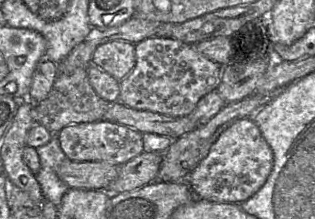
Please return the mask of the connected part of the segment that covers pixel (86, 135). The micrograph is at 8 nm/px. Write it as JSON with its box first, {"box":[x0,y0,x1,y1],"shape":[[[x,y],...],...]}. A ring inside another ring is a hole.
{"box":[57,120,144,165],"shape":[[[107,120],[70,124],[57,133],[60,147],[71,161],[100,161],[123,165],[144,152],[143,137],[139,131]]]}

